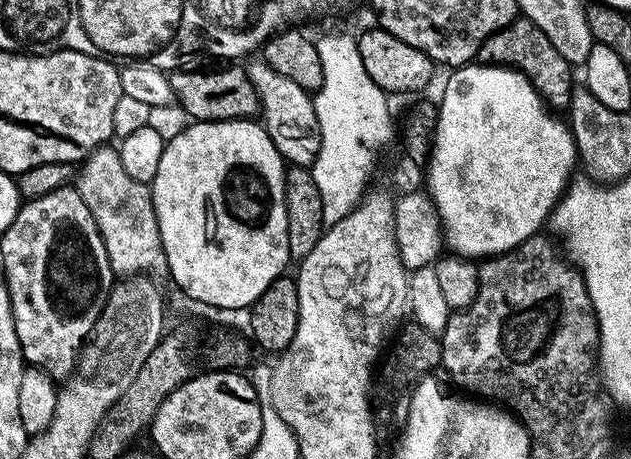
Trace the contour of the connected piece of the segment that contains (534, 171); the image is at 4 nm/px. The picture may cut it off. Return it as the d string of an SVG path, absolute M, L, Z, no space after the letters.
M471 64L453 71L454 74L446 82L446 91L442 94L438 106L438 125L433 137L433 150L430 154L426 174L426 186L430 199L438 210L444 231L444 242L451 255L469 260L489 260L513 253L518 247L523 246L529 238L539 233L541 226L545 227L550 215L554 213L555 206L566 193L566 187L572 181L575 173L574 165L579 165L578 146L574 142L574 135L565 121L557 122L550 118L549 109L542 110L543 103L538 97L537 90L530 85L530 81L523 74L513 68L499 66L497 64Z

